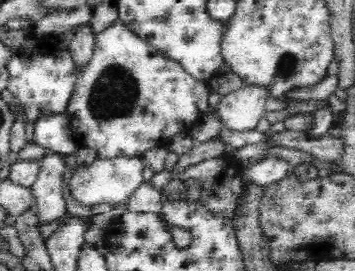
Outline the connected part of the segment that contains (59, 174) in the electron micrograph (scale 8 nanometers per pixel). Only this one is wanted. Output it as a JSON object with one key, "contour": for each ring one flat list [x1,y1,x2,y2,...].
{"contour":[[59,153,45,155,39,175,30,188,41,225,56,222,67,212,62,198,62,183,66,173,65,163]]}

